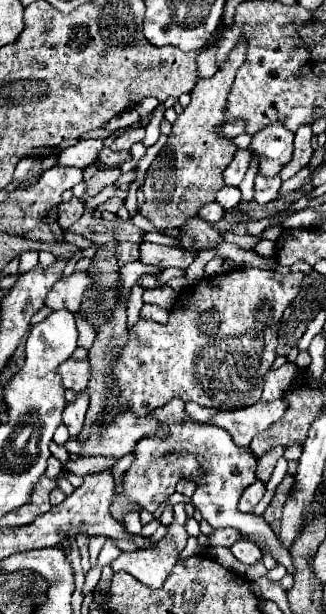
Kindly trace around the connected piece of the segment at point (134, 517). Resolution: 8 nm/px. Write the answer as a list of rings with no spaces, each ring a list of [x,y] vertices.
[[[131,509],[126,515],[124,526],[132,534],[140,534],[143,525],[140,521],[140,511],[138,509]]]

